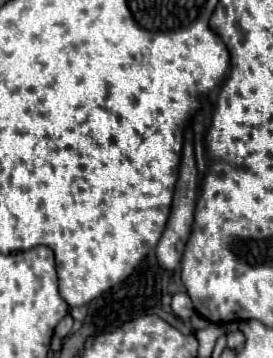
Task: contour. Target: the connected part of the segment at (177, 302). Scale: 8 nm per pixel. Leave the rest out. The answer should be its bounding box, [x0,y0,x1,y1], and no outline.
[171,292,193,320]

